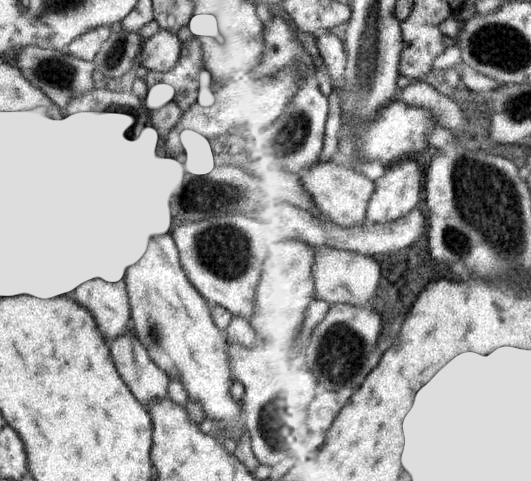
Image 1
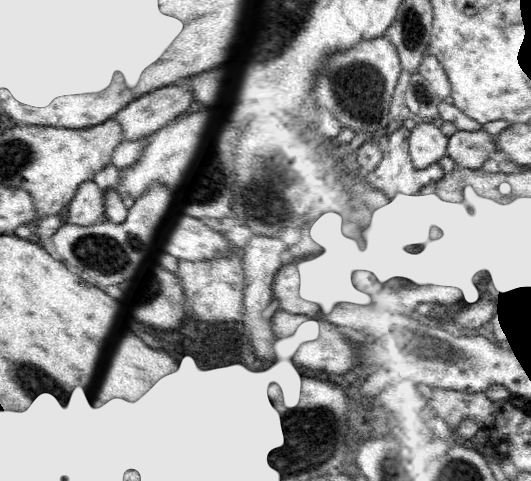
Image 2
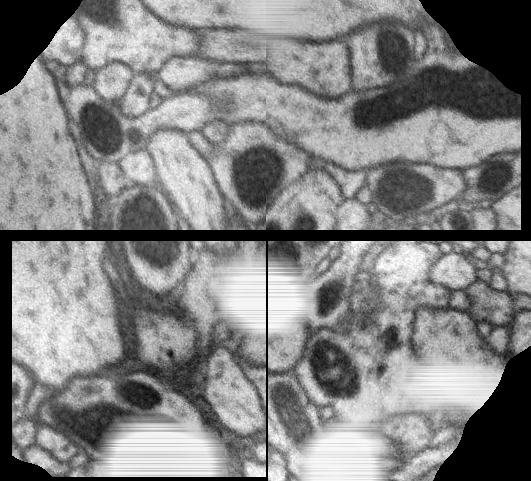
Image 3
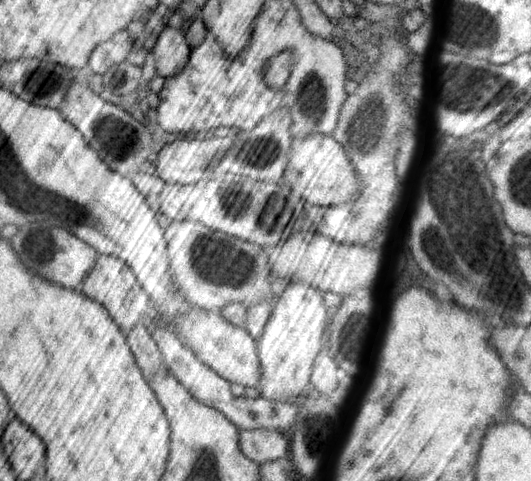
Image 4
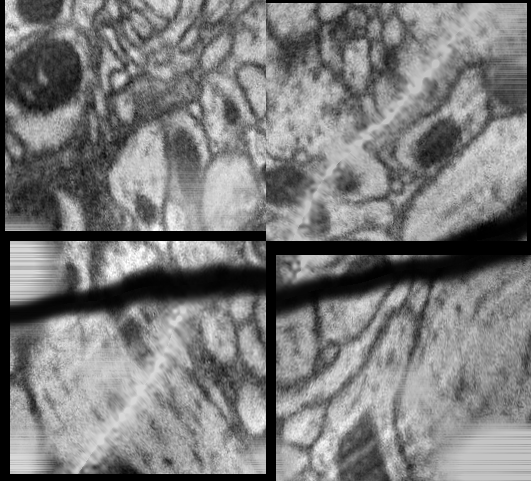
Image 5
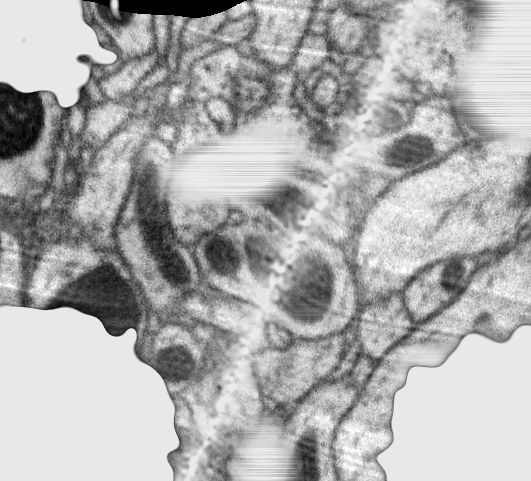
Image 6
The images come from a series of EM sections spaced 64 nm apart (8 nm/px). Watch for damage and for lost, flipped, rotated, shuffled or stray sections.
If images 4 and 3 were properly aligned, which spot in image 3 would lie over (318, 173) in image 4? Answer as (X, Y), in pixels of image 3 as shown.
(279, 338)

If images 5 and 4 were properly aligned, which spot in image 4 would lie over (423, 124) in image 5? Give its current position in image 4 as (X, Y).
(120, 116)

